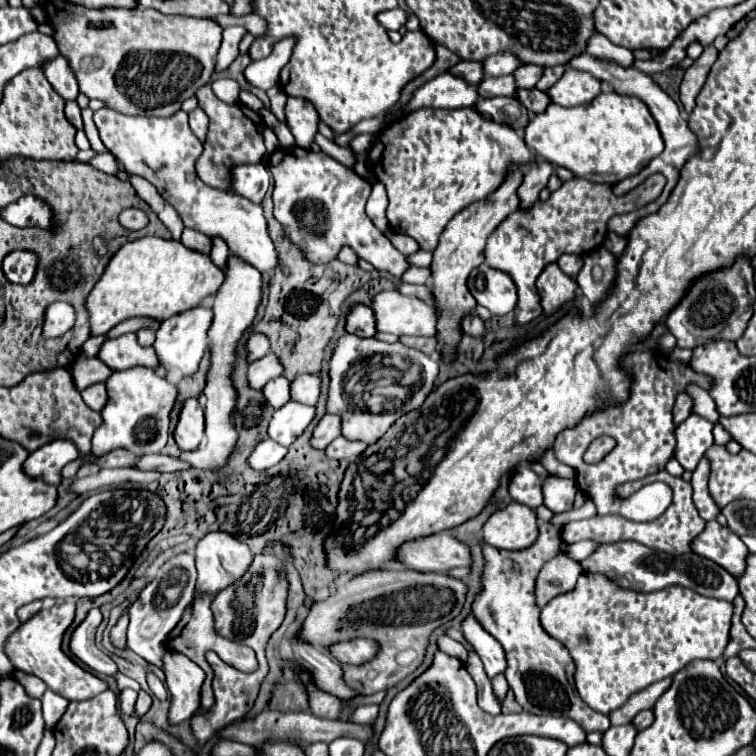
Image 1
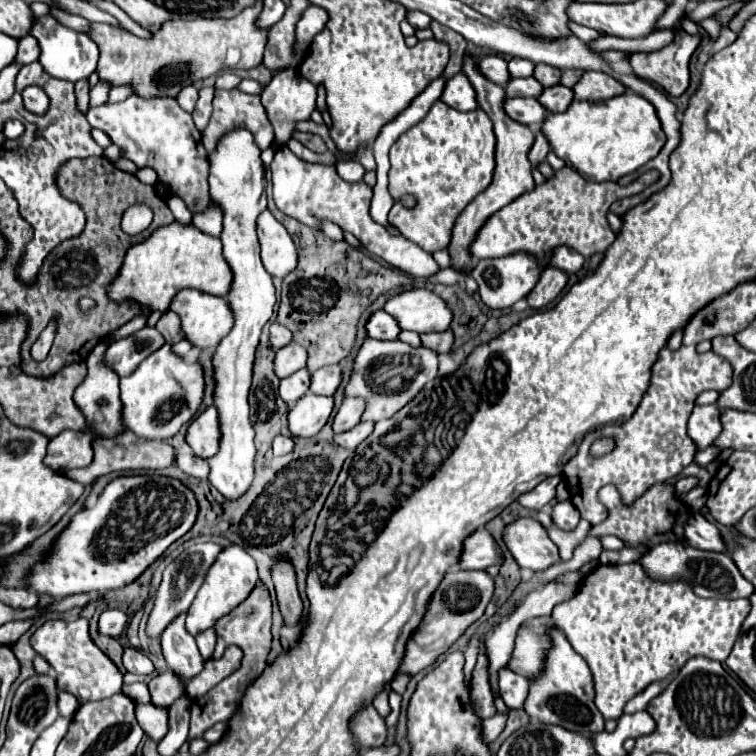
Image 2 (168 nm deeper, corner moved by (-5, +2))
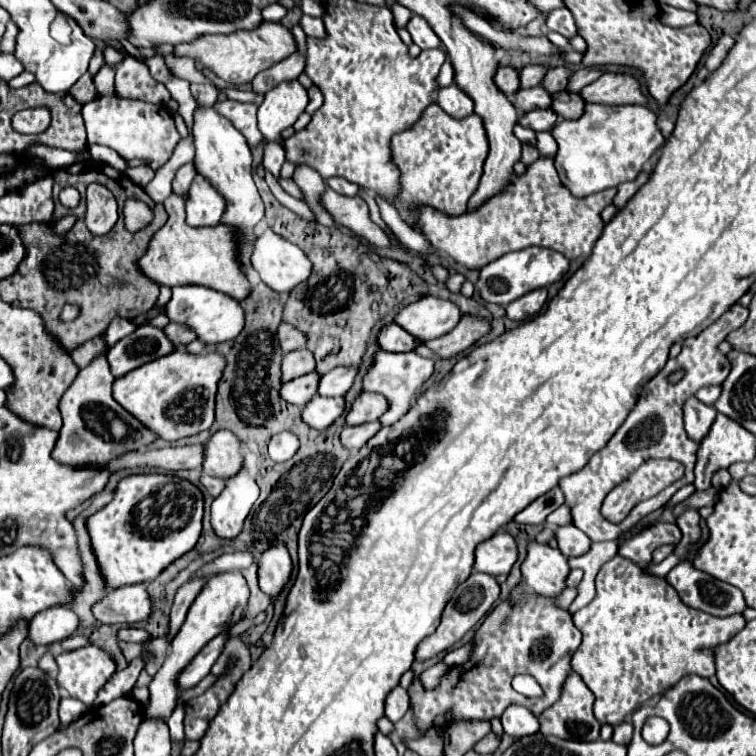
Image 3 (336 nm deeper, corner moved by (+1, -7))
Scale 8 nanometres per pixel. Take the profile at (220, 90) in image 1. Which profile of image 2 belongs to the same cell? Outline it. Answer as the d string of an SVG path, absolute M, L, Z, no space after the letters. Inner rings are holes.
M223 72L223 74L217 76L215 88L219 88L219 90L235 90L235 88L239 86L239 82L241 82L241 78L239 78L237 74L233 74L233 72Z

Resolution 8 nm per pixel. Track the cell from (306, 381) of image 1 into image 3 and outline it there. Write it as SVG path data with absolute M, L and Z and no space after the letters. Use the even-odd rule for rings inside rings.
M337 367L321 377L319 395L325 395L325 397L345 395L351 389L355 377L357 377L357 367Z

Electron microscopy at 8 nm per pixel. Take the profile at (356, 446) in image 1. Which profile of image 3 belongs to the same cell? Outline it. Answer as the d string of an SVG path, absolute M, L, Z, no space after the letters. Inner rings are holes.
M371 421L365 425L355 425L355 427L345 427L341 433L341 441L349 449L359 449L363 447L377 431L381 429L379 421Z

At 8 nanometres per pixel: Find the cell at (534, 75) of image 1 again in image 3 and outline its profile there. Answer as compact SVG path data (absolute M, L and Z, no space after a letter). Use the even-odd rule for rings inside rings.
M553 67L553 69L547 71L547 75L543 79L543 87L551 95L559 93L559 91L565 91L567 83L569 83L569 77L571 77L571 69L569 67Z

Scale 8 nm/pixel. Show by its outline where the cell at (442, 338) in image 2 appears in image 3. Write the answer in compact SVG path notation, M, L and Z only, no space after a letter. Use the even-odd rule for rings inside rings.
M465 315L453 331L449 331L447 335L441 335L433 341L425 341L425 345L429 349L433 349L441 359L451 359L451 357L463 353L465 349L469 349L489 331L491 331L491 323L487 317Z

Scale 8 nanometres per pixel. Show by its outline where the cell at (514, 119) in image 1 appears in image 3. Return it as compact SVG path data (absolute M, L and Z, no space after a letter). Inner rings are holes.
M545 109L545 111L529 111L529 113L521 115L519 123L533 131L551 131L553 125L557 123L557 119L559 119L559 115L553 113L553 109Z

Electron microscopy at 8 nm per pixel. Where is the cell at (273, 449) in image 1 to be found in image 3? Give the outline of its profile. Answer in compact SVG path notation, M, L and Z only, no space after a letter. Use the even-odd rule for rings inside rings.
M281 431L281 433L273 435L269 441L269 457L275 463L289 461L297 453L297 449L299 449L299 439L297 439L297 435L293 435L289 431Z

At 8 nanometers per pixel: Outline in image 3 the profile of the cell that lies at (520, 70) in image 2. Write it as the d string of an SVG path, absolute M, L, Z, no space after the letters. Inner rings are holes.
M527 65L521 69L521 87L535 87L535 85L541 85L543 77L545 77L545 65Z

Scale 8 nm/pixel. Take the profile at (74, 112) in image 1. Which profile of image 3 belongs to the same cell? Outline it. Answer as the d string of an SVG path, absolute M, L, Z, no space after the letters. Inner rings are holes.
M85 73L85 77L79 77L79 81L73 85L73 89L69 89L69 95L75 97L81 105L89 103L97 95L95 85L93 85L93 77L89 73Z

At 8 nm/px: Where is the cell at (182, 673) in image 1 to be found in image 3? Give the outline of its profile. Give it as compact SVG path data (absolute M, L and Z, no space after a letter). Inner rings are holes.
M195 575L191 577L175 595L175 601L173 601L173 609L171 609L171 623L169 623L169 637L167 639L173 639L173 635L179 631L179 627L183 625L185 621L185 615L191 607L191 603L195 601L195 597L199 595L199 591L203 589L203 585L207 583L209 577L205 575Z

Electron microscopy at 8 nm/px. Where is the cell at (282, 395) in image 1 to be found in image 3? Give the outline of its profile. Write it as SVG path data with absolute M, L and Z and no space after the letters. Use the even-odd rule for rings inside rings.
M313 371L309 375L301 375L297 379L291 379L281 385L281 397L287 403L303 407L305 403L309 403L317 395L317 381L319 379L321 379L321 375L317 371Z

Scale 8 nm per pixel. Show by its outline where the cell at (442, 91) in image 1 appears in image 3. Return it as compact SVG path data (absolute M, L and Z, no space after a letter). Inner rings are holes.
M455 83L439 89L437 105L455 119L463 119L473 113L473 99L467 93L463 93Z

